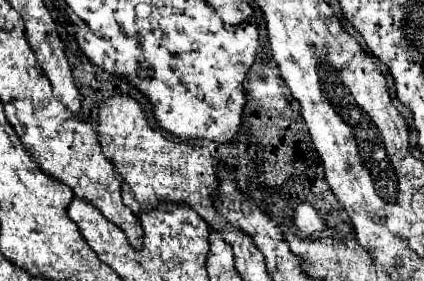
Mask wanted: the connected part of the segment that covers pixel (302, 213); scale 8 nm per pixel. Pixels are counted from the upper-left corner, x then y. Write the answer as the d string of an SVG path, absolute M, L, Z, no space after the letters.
M297 202L293 208L293 224L303 236L313 236L315 232L321 232L327 228L321 214L307 202Z

